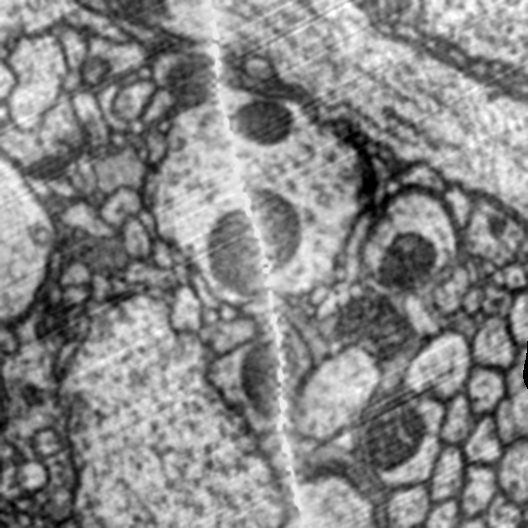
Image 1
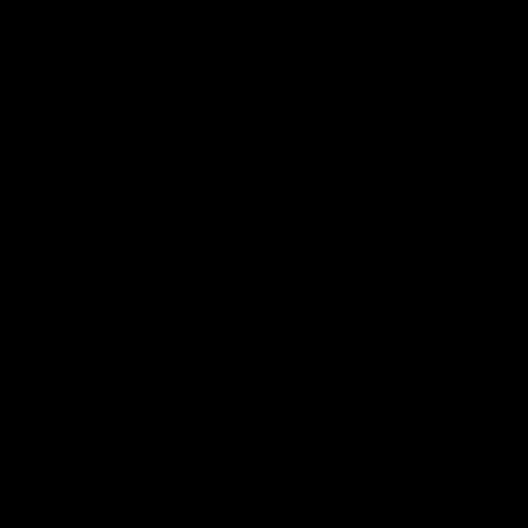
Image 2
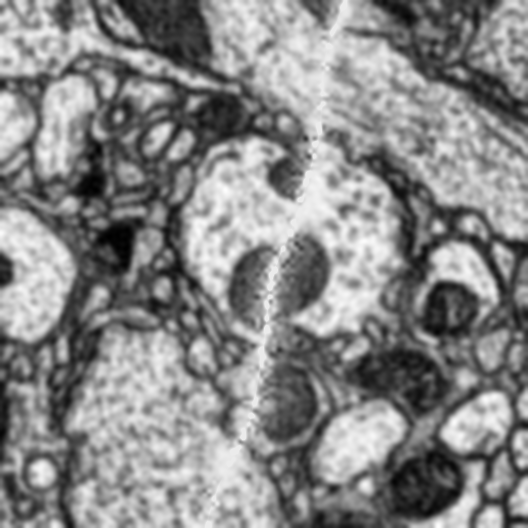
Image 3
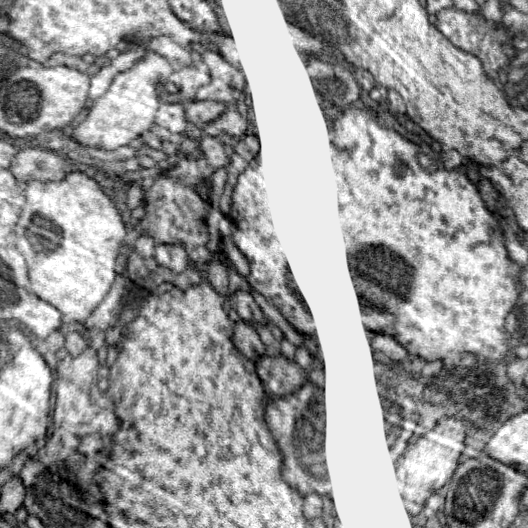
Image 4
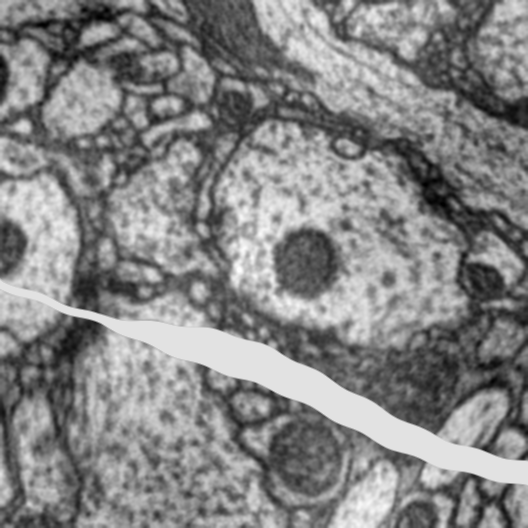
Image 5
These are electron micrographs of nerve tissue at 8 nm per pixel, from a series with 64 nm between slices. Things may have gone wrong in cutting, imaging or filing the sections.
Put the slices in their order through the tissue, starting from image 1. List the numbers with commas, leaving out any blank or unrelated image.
1, 3, 4, 5

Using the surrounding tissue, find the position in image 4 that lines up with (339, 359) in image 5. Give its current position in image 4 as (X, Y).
(400, 365)

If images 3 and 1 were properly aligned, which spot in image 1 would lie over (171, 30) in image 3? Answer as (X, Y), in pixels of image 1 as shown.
(134, 0)

